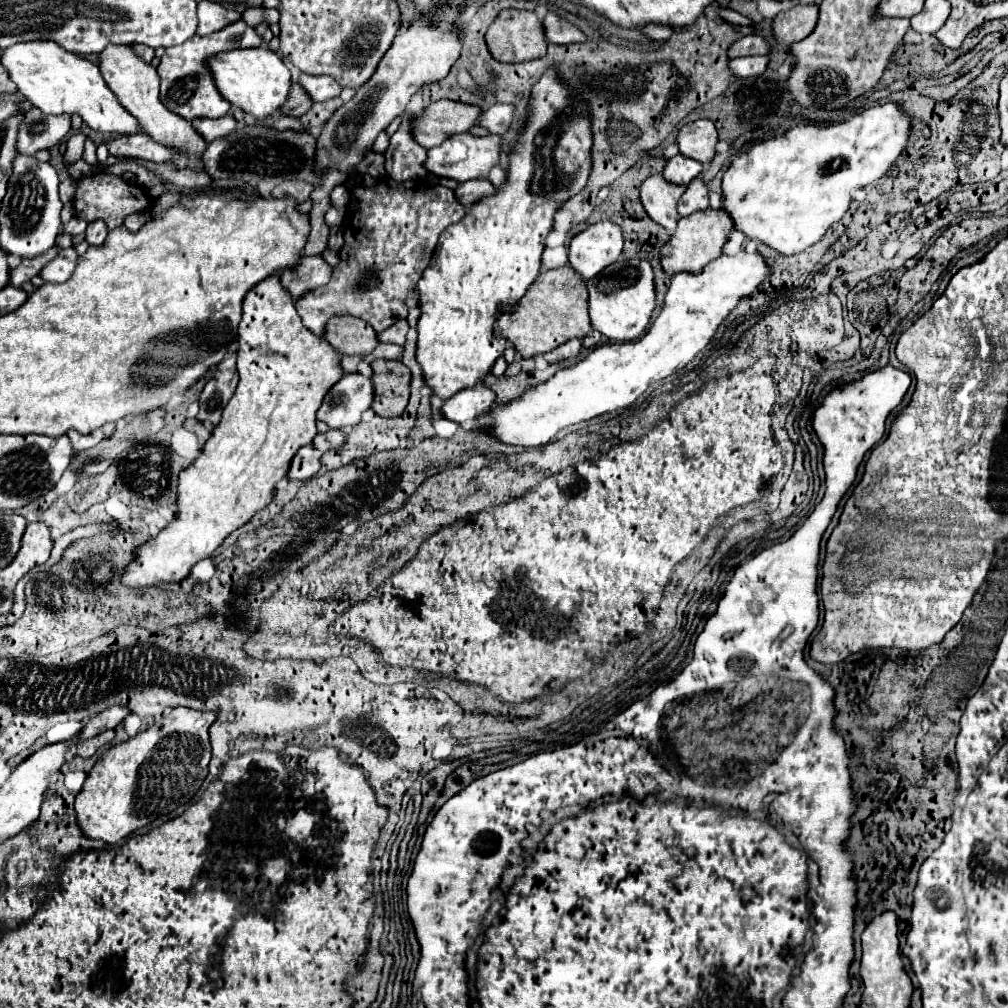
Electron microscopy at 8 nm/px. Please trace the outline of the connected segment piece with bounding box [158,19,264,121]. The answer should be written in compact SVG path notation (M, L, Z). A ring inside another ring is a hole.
M242 19L236 21L234 25L228 25L222 31L216 31L212 35L194 35L182 45L168 47L160 59L158 65L158 75L162 79L160 85L160 101L176 115L184 117L186 121L192 121L196 117L222 117L230 111L230 103L216 91L214 79L204 65L204 61L220 51L230 51L230 49L242 49L242 47L262 47L264 41L256 33L254 27L246 25Z

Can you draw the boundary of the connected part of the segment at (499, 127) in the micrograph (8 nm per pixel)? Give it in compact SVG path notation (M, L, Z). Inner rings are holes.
M500 103L490 105L480 113L478 125L486 127L492 135L502 135L510 125L512 115L514 115L514 105L500 105Z

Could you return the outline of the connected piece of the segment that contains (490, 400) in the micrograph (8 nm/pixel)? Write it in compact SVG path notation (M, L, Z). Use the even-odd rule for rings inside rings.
M482 383L462 389L460 393L456 393L456 397L450 397L448 401L442 403L440 413L444 413L446 419L460 423L460 425L468 425L472 423L482 411L488 411L488 407L492 407L496 401L496 395Z

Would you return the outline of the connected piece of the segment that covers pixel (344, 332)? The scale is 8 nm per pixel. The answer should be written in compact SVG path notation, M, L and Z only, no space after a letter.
M332 317L324 329L324 337L342 355L368 355L378 345L376 331L358 317Z

